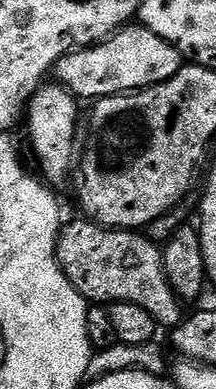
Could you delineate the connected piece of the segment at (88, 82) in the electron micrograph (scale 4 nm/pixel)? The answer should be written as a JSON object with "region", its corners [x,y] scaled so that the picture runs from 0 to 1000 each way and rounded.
{"region":[[[583,64],[556,80],[449,111],[296,141],[245,172],[259,211],[310,234],[333,234],[361,257],[444,260],[505,244],[588,244],[713,224],[829,188],[847,170],[833,126],[755,105],[736,85],[699,85],[662,64]]]}

